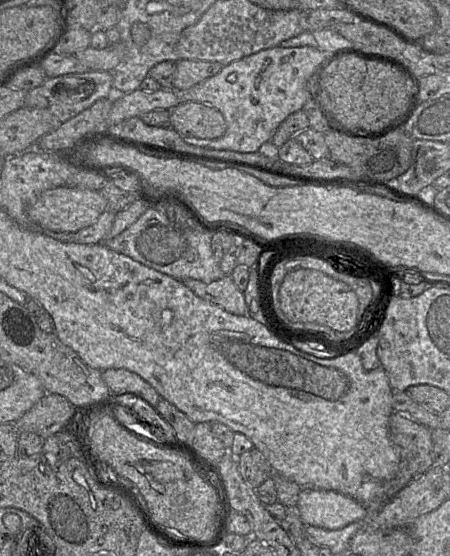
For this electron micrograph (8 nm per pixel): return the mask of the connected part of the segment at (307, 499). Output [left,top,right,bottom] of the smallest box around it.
[296,489,367,529]

